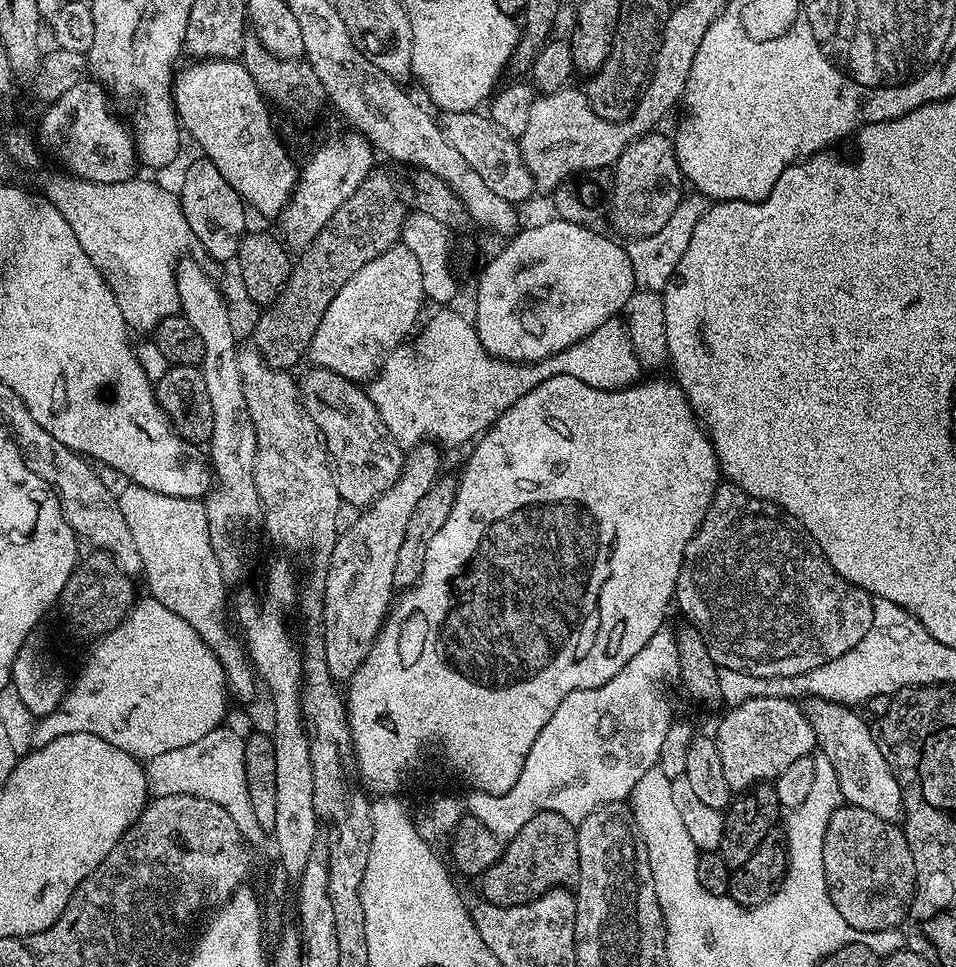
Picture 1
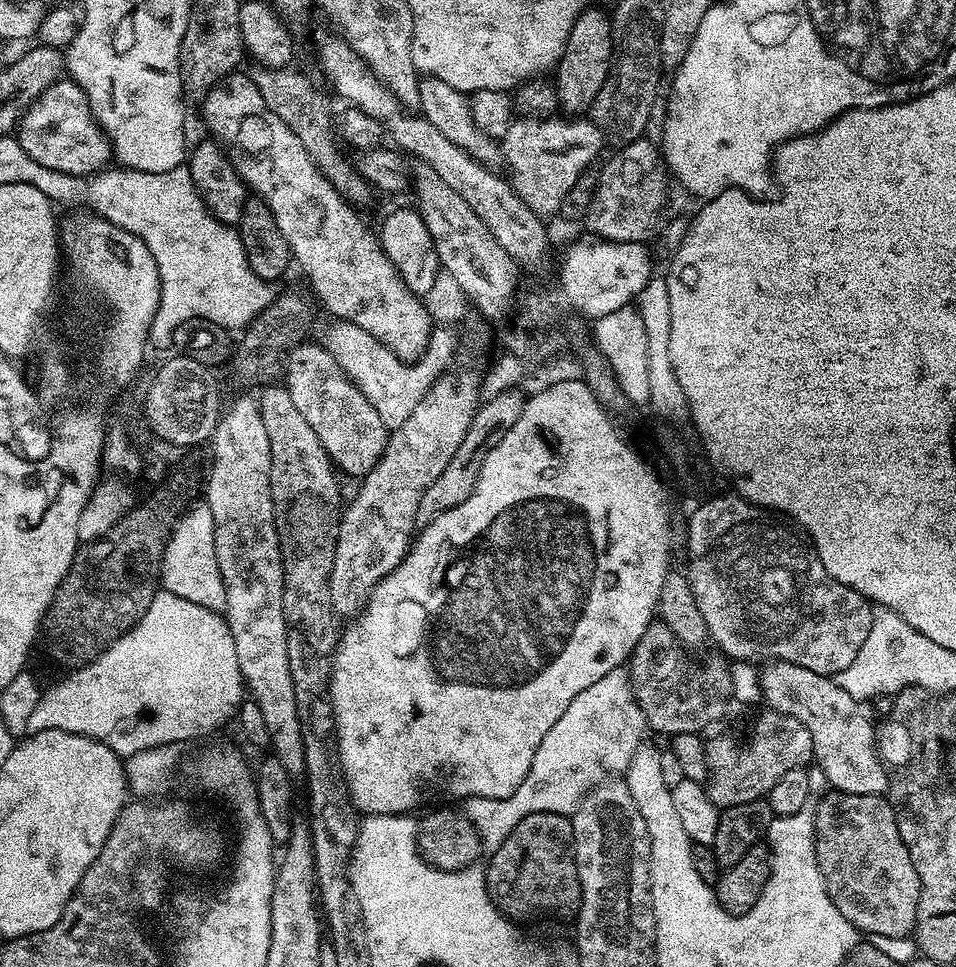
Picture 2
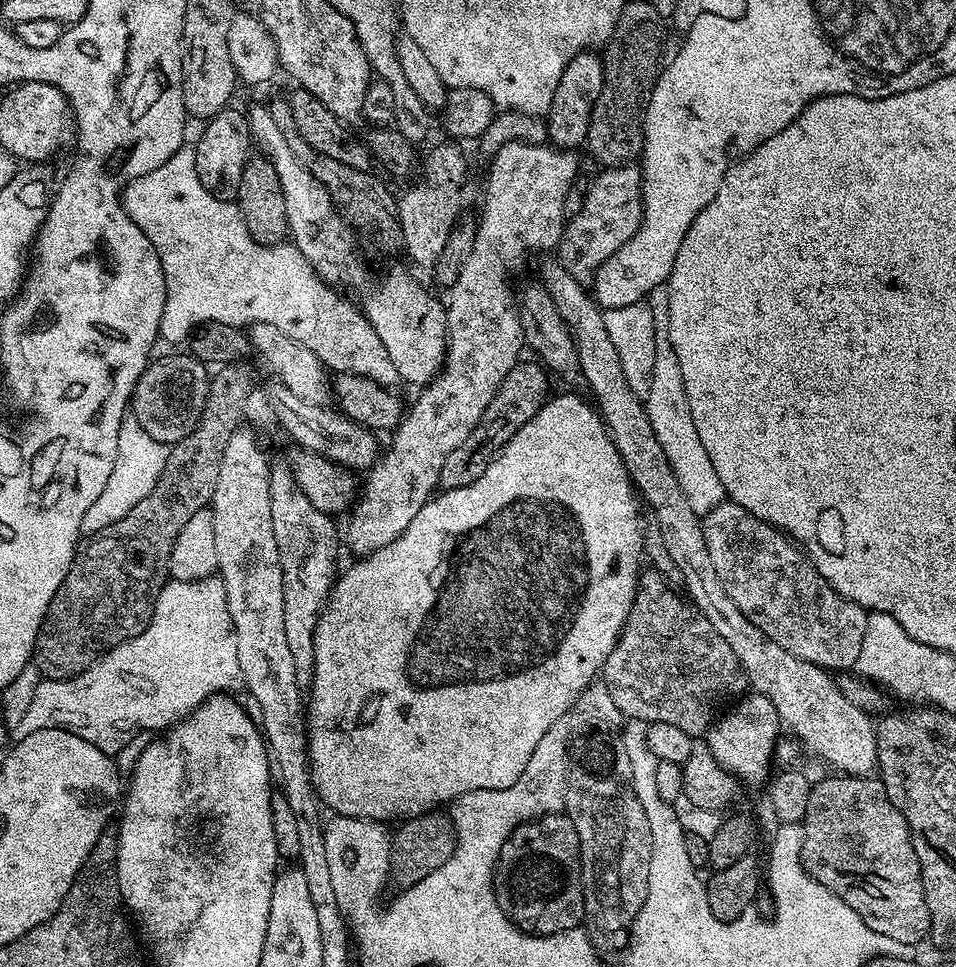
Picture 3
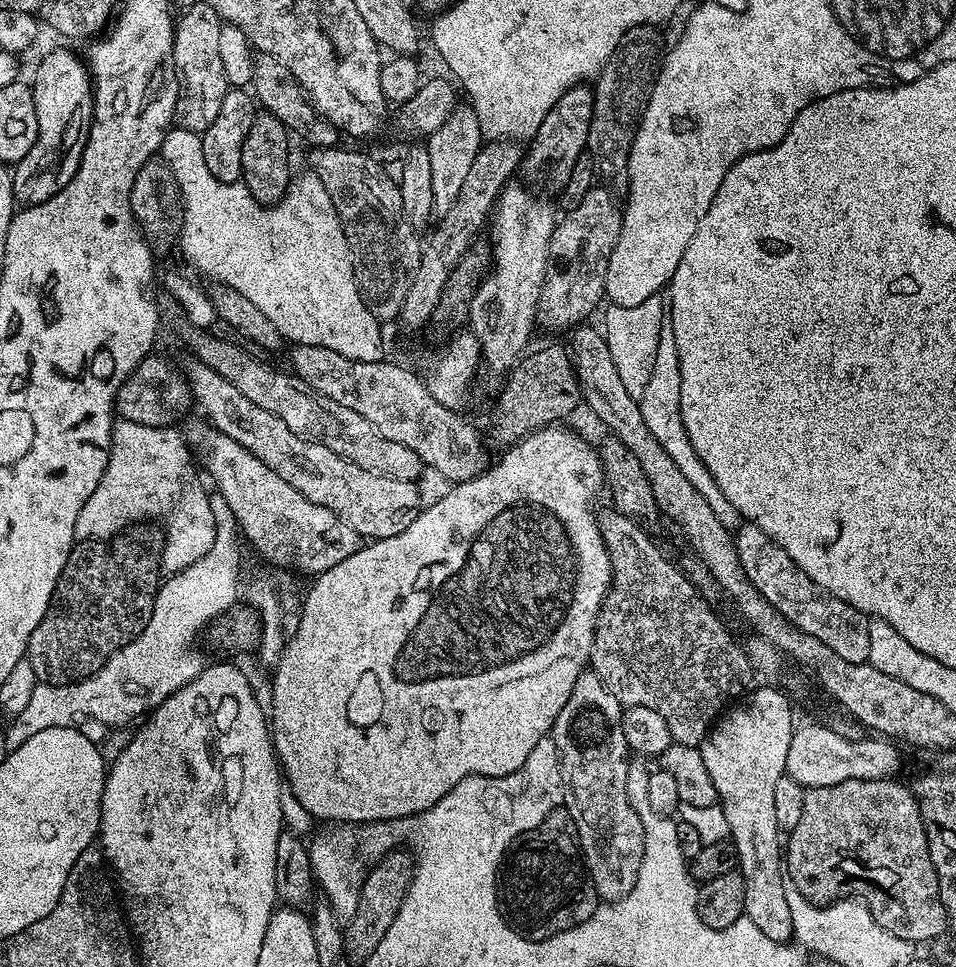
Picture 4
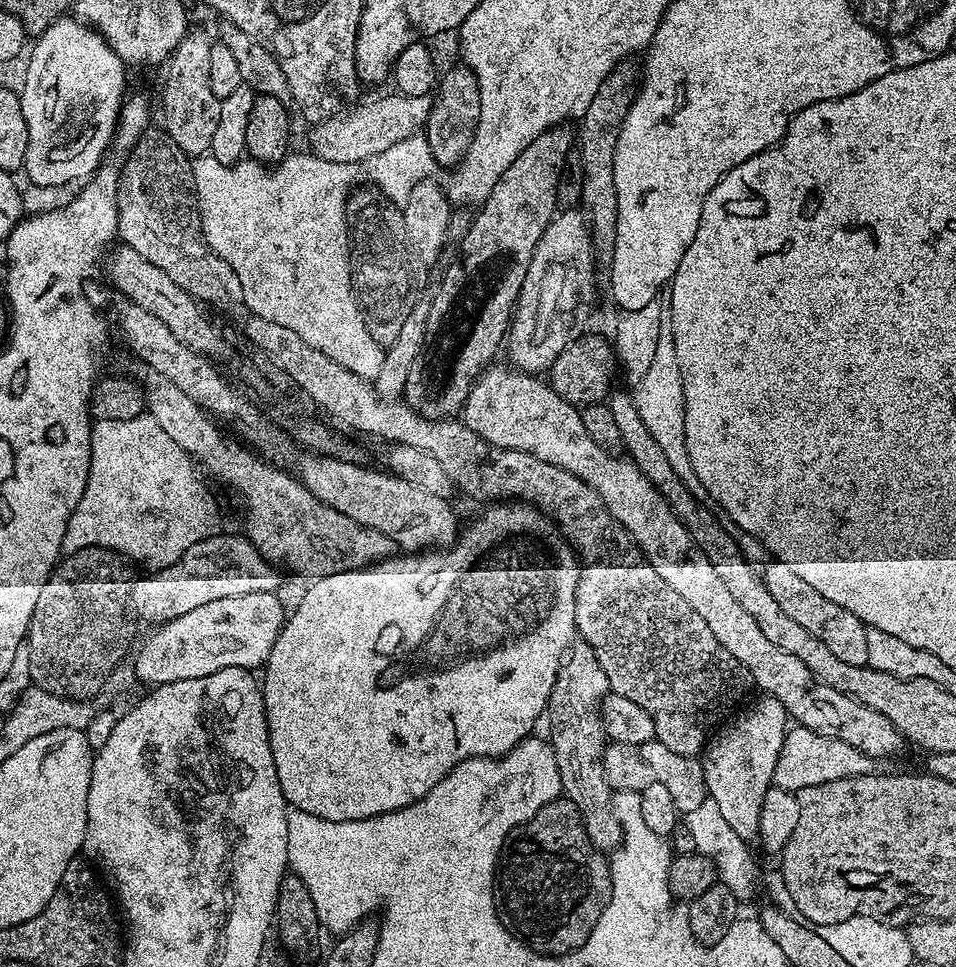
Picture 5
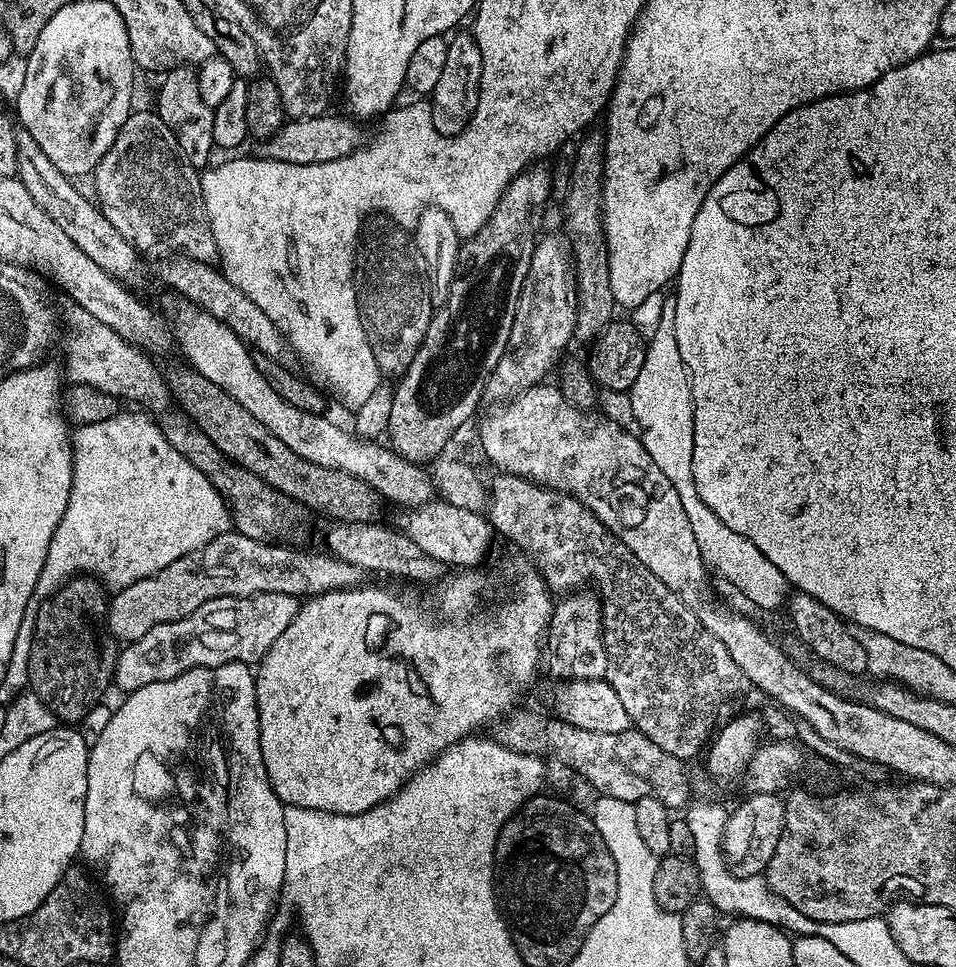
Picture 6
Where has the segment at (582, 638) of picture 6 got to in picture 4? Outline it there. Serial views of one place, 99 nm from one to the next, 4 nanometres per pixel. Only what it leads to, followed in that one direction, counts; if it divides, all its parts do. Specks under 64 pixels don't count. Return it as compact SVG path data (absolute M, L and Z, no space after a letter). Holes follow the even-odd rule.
M586 670L578 682L574 682L574 690L570 690L570 698L566 698L566 706L562 706L562 711L558 713L550 735L560 755L560 773L564 783L562 804L574 818L580 839L580 855L584 858L588 879L601 901L620 900L630 894L630 890L634 890L644 844L644 826L634 812L634 807L630 806L629 795L626 794L630 753L620 700L614 698L614 694L604 685L602 678L598 678L596 672Z

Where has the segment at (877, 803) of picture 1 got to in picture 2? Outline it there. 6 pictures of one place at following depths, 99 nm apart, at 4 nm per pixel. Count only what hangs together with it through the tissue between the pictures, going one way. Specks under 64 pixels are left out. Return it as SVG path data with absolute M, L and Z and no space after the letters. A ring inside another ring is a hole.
M785 660L768 662L758 672L760 694L765 704L773 712L790 714L790 718L798 718L806 730L810 730L812 739L812 754L815 763L824 770L824 777L835 791L846 794L870 794L884 796L888 790L888 770L880 759L878 751L878 732L868 721L863 712L861 701L850 698L844 690L837 686L835 679L818 674L814 670L806 670L797 664L790 664Z

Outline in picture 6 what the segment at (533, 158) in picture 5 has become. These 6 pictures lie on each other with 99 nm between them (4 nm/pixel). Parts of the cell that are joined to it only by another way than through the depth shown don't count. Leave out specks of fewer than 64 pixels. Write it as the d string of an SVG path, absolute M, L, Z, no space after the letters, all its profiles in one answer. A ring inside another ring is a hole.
M533 162L527 168L521 170L516 177L508 183L508 189L502 194L502 198L498 202L498 206L494 210L494 214L490 214L488 221L480 230L472 236L467 237L460 245L460 253L458 255L458 272L452 284L449 286L448 297L444 304L439 305L432 313L432 321L426 330L426 338L422 342L422 346L418 346L418 354L414 354L414 358L410 362L410 366L404 371L403 376L395 381L394 391L392 393L393 405L390 411L390 420L387 429L387 435L392 435L390 441L391 447L395 449L397 455L407 460L415 462L432 462L441 455L440 452L452 440L452 435L471 418L476 412L476 407L480 404L480 396L485 395L488 380L492 377L492 371L498 366L498 362L502 358L502 354L508 348L508 339L510 338L510 326L514 326L514 314L518 306L518 294L522 294L522 282L526 278L526 270L530 270L530 258L536 249L538 239L538 231L536 227L540 224L540 215L544 212L544 207L550 204L552 195L552 170L547 163Z

